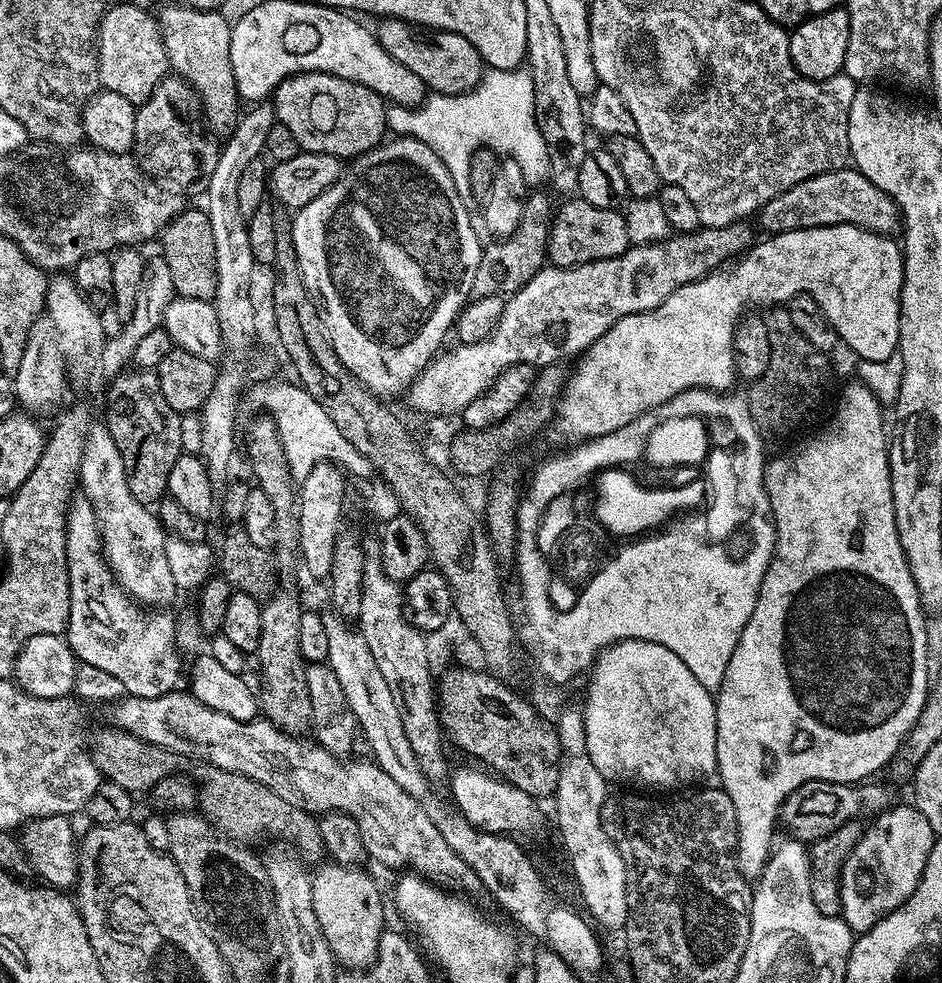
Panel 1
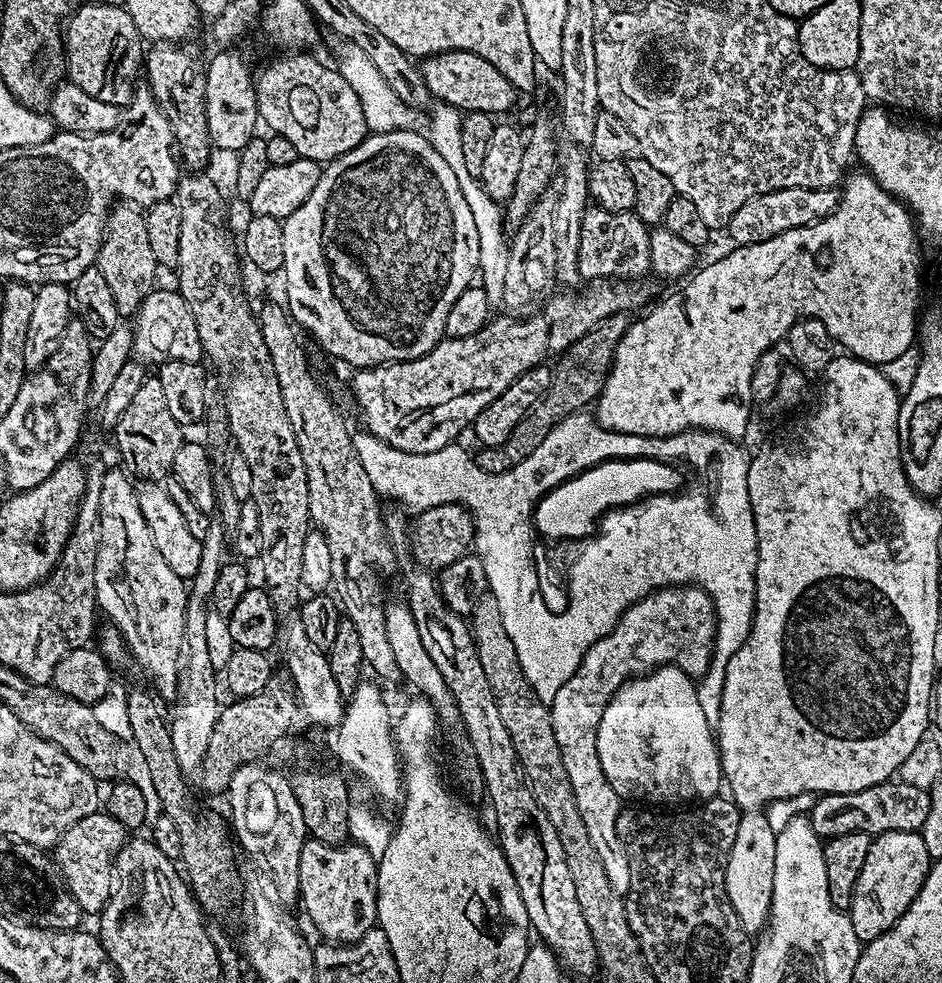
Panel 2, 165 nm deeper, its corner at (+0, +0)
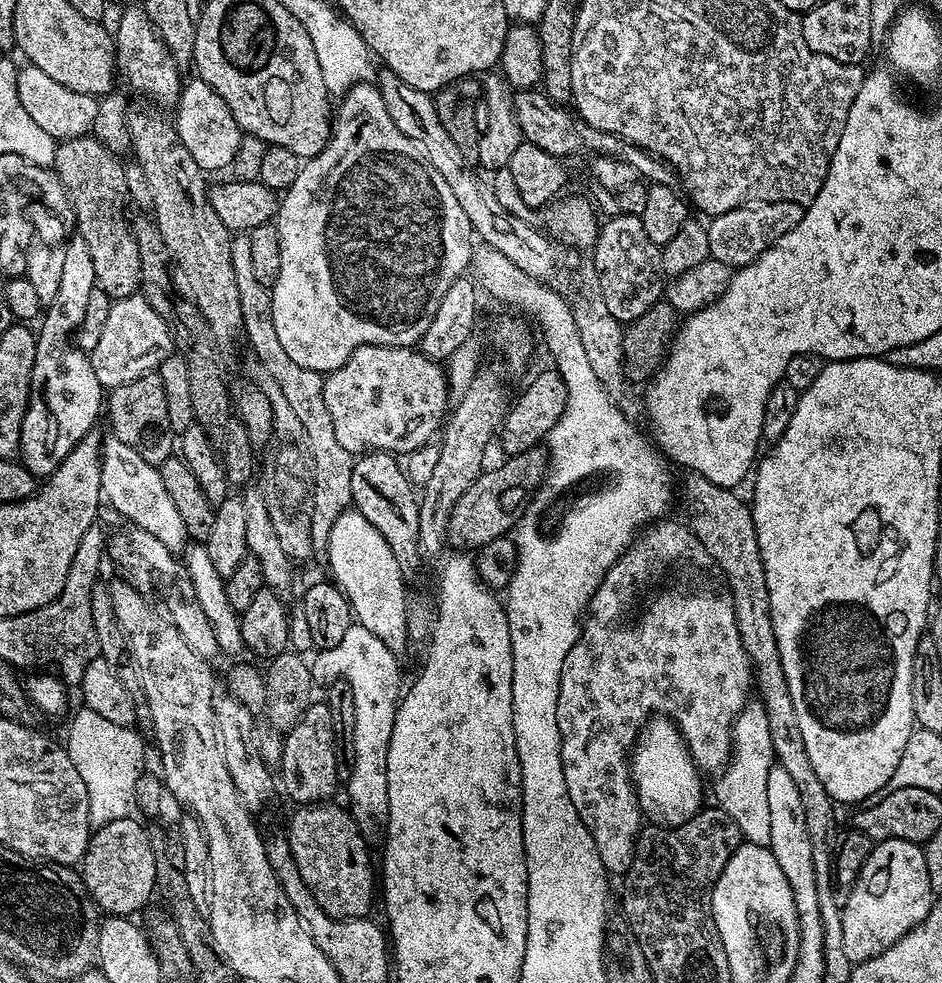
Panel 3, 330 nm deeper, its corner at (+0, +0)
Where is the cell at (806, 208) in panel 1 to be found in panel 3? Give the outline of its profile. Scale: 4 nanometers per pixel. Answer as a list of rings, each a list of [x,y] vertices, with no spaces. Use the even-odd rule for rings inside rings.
[[[779,200],[744,204],[741,208],[730,210],[726,214],[713,216],[706,224],[710,240],[709,257],[728,265],[733,270],[743,268],[745,264],[753,264],[775,240],[782,238],[782,234],[794,230],[794,226],[802,222],[804,210],[803,204]]]

